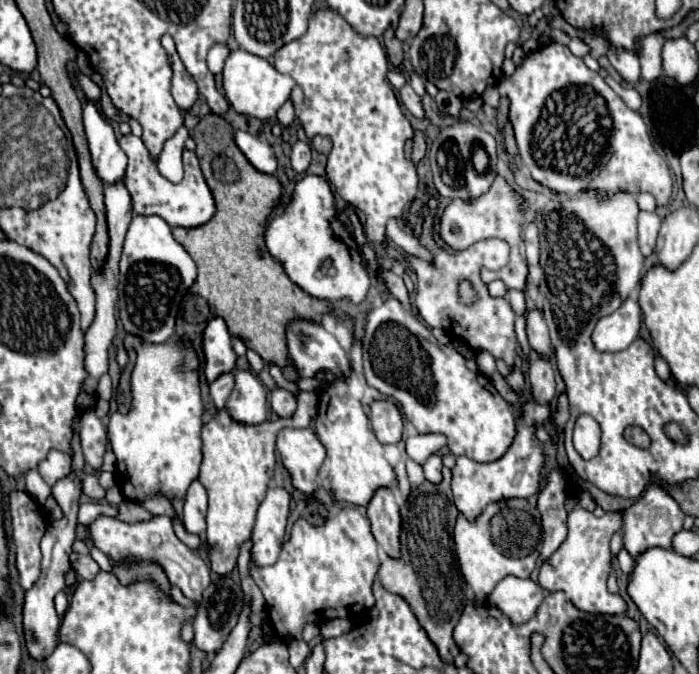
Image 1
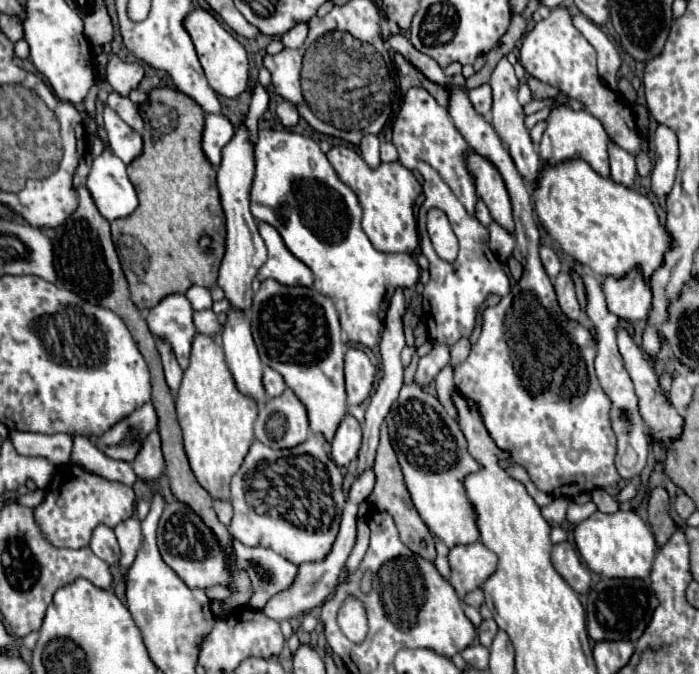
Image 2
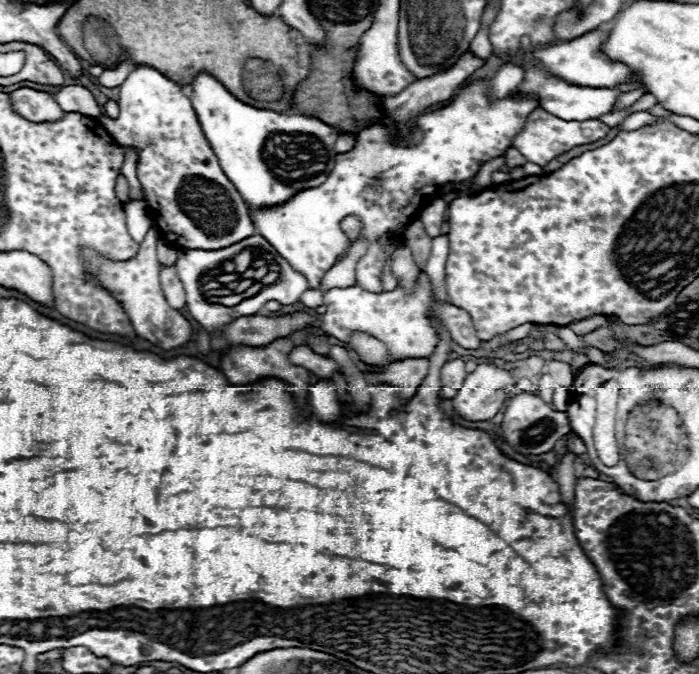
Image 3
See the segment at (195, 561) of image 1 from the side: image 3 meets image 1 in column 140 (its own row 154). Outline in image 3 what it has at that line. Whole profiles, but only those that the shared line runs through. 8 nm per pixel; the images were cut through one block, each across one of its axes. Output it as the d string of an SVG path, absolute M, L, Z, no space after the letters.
M536 108L528 114L524 128L514 136L512 146L518 148L518 152L528 160L534 162L538 166L546 166L552 158L568 152L574 146L582 146L582 144L590 144L596 142L600 138L604 138L608 134L610 126L606 126L600 120L584 120L584 122L576 122L576 120L562 120L558 116L552 116L550 112L546 112L544 108Z

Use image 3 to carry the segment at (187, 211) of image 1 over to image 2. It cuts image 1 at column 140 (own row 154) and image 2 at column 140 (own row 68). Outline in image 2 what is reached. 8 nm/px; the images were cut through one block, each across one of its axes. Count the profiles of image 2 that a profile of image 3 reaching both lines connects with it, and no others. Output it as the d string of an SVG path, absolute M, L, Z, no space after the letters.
M104 106L104 128L108 132L112 152L124 164L130 164L136 156L140 156L140 152L142 152L140 132L136 132L124 120L120 120L120 116L108 106Z

